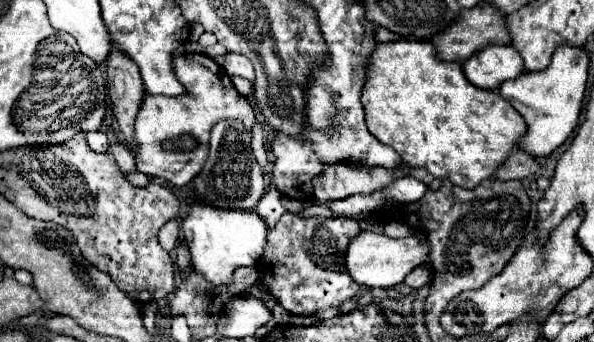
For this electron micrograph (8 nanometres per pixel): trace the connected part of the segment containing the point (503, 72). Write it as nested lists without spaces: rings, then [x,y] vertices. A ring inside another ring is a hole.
[[[485,46],[463,62],[465,76],[483,90],[497,90],[505,80],[521,76],[523,70],[523,58],[513,46]]]

